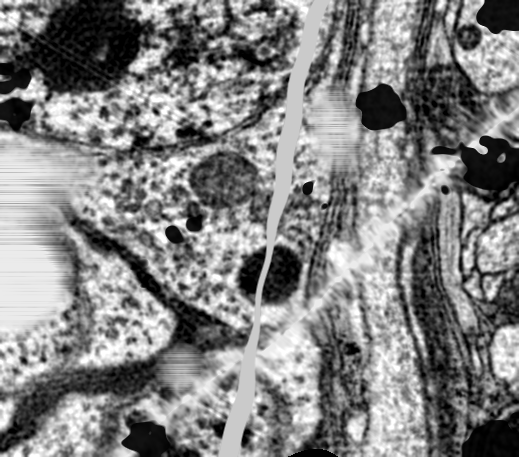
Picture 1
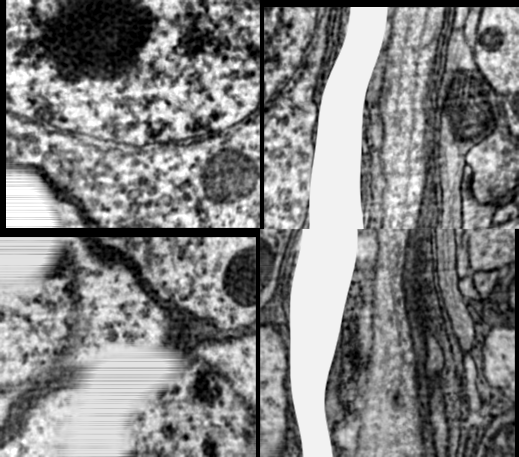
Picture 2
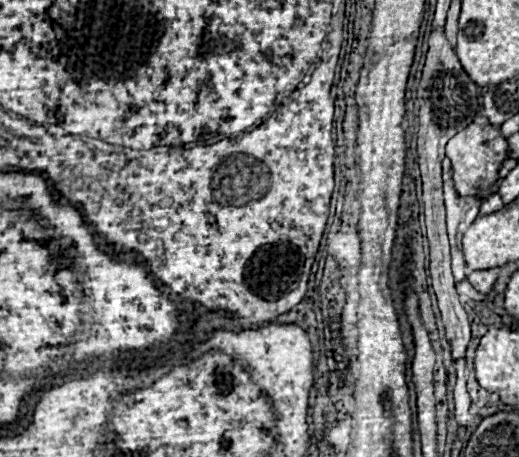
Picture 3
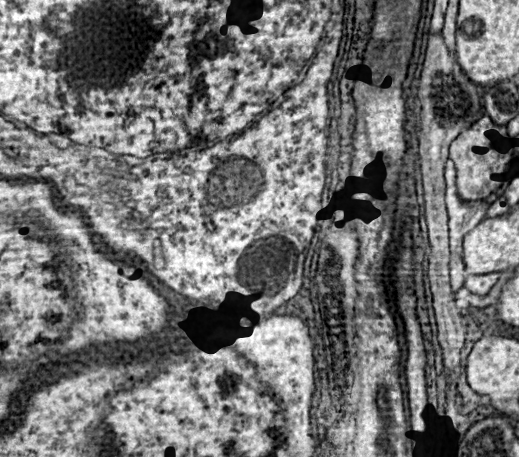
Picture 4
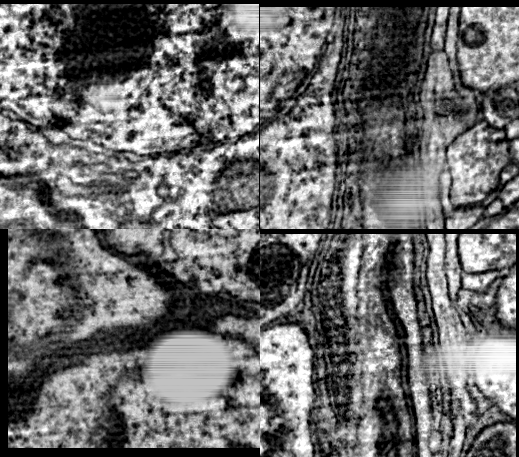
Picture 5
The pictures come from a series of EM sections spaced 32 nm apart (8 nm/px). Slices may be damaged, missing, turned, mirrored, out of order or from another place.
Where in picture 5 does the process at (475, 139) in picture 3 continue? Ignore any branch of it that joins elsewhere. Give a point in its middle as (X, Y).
(476, 158)

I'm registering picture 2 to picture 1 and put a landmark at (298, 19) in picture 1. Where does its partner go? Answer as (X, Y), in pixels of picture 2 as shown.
(293, 19)

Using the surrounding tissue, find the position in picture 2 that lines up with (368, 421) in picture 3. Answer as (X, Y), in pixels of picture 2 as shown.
(379, 422)

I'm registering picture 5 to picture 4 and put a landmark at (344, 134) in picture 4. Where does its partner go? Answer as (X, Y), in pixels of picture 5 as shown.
(350, 142)

